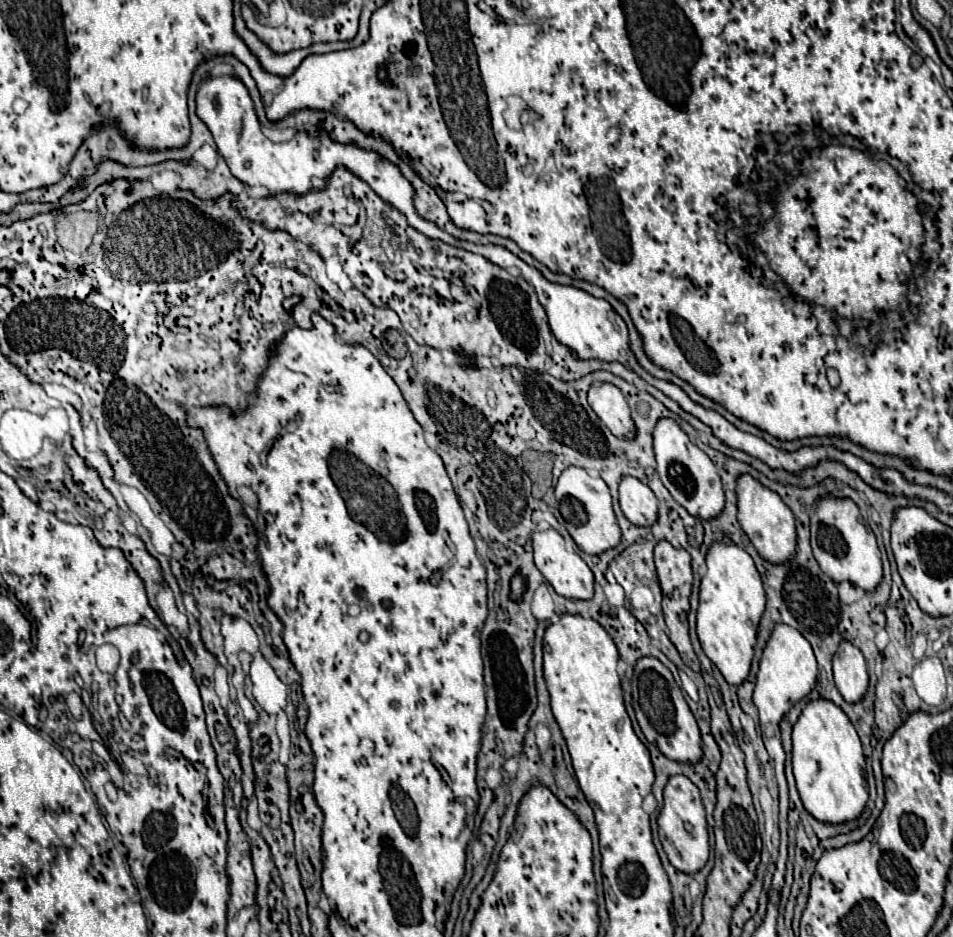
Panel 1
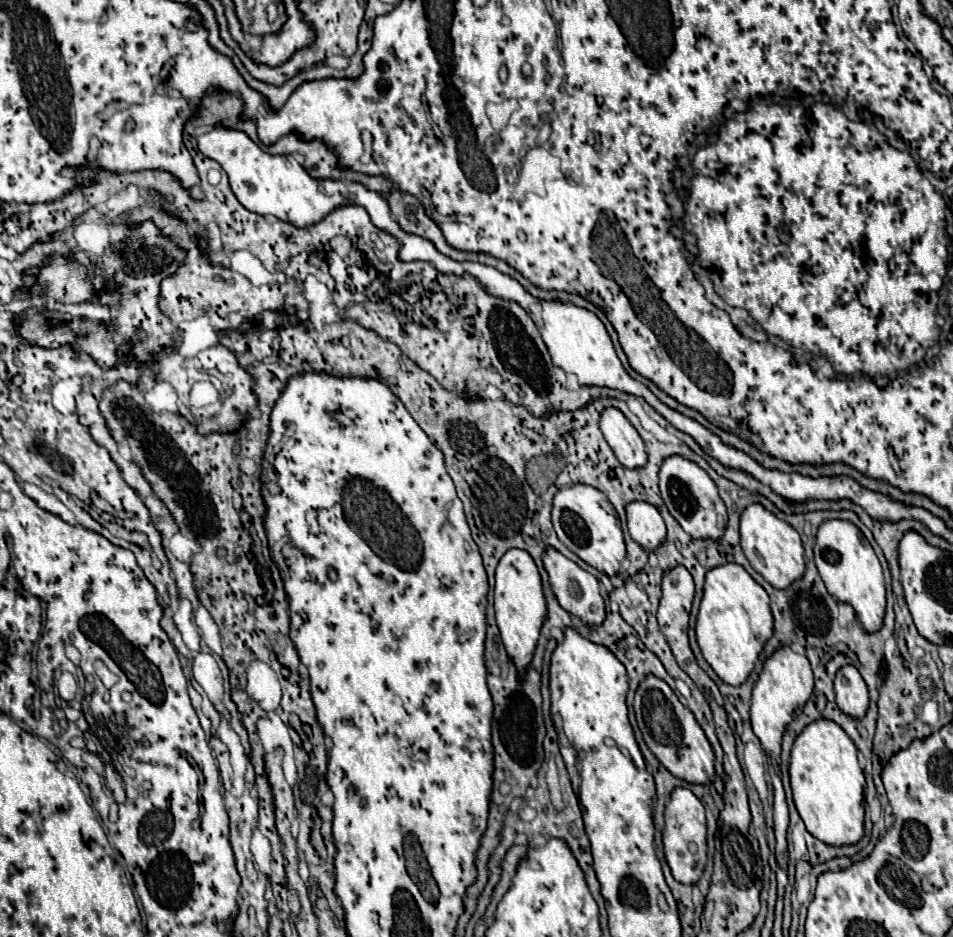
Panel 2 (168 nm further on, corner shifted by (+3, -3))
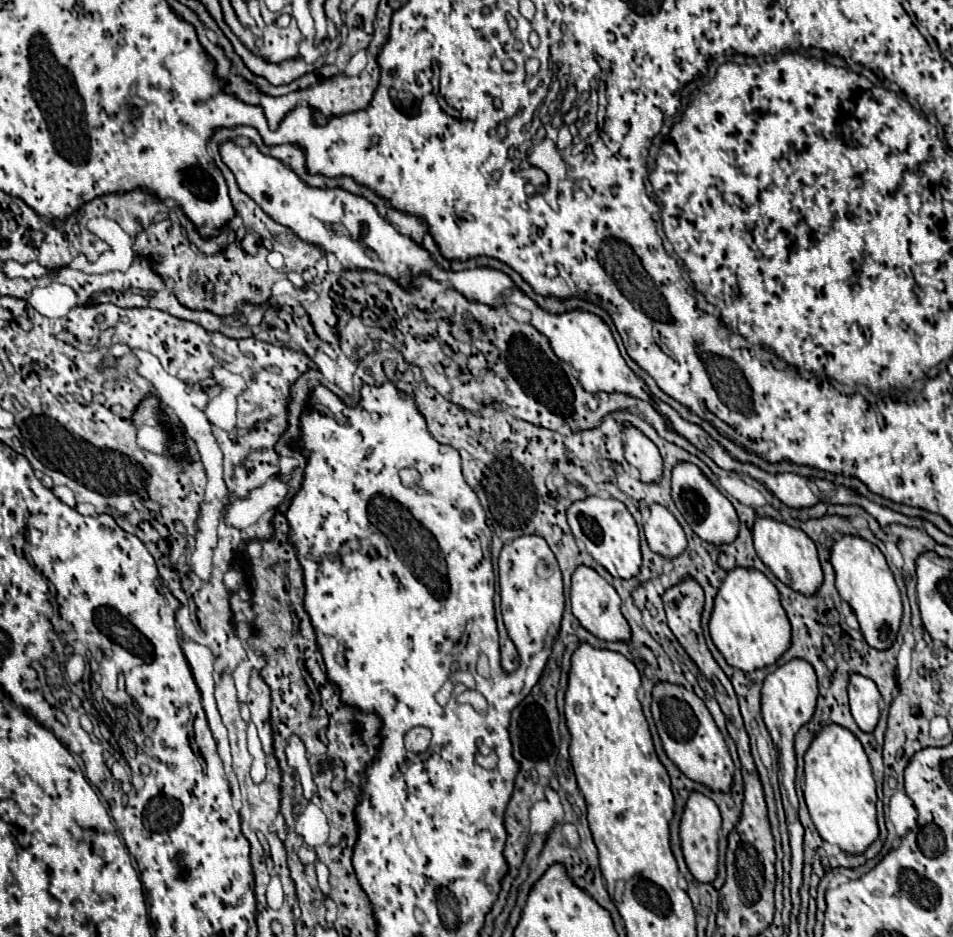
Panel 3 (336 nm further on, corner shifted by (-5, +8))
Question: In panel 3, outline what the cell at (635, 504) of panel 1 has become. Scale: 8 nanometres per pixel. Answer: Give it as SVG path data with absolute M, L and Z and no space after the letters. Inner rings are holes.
M650 505L650 519L644 523L648 545L654 553L676 557L686 547L686 535L676 517L662 505Z

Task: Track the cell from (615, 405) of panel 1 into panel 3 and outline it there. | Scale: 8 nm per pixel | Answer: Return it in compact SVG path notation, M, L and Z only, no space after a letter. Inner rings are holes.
M622 423L624 425L624 455L626 461L640 471L640 479L646 483L652 483L660 479L662 475L662 457L658 447L632 423Z

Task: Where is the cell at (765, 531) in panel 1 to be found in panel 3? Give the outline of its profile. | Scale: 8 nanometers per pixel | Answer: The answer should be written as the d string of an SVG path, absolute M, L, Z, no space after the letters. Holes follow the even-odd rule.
M758 517L754 521L754 547L764 565L794 591L812 595L812 591L822 585L822 569L816 555L816 545L802 529L790 527L788 523L776 521L772 517Z

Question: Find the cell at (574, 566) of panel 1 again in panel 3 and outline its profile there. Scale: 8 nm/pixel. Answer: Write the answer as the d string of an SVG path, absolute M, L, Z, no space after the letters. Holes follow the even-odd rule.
M582 565L572 573L572 595L570 595L570 599L572 599L572 613L590 633L594 633L596 637L600 637L604 641L628 639L630 625L620 611L620 597L616 593L616 589L604 577L600 577L594 569Z

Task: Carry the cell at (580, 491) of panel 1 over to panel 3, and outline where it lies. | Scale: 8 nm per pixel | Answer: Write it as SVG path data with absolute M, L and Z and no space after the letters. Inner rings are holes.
M590 495L586 499L574 501L568 507L568 525L572 529L572 535L576 541L584 545L584 549L602 565L606 567L614 577L630 579L640 571L640 539L638 539L638 527L632 519L626 505L614 497L598 497Z

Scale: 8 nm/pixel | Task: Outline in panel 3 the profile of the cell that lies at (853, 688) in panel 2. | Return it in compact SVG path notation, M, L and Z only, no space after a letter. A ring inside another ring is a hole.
M852 673L848 683L848 695L850 695L850 709L858 727L866 733L874 731L880 717L880 709L878 709L880 691L876 683L860 673Z

